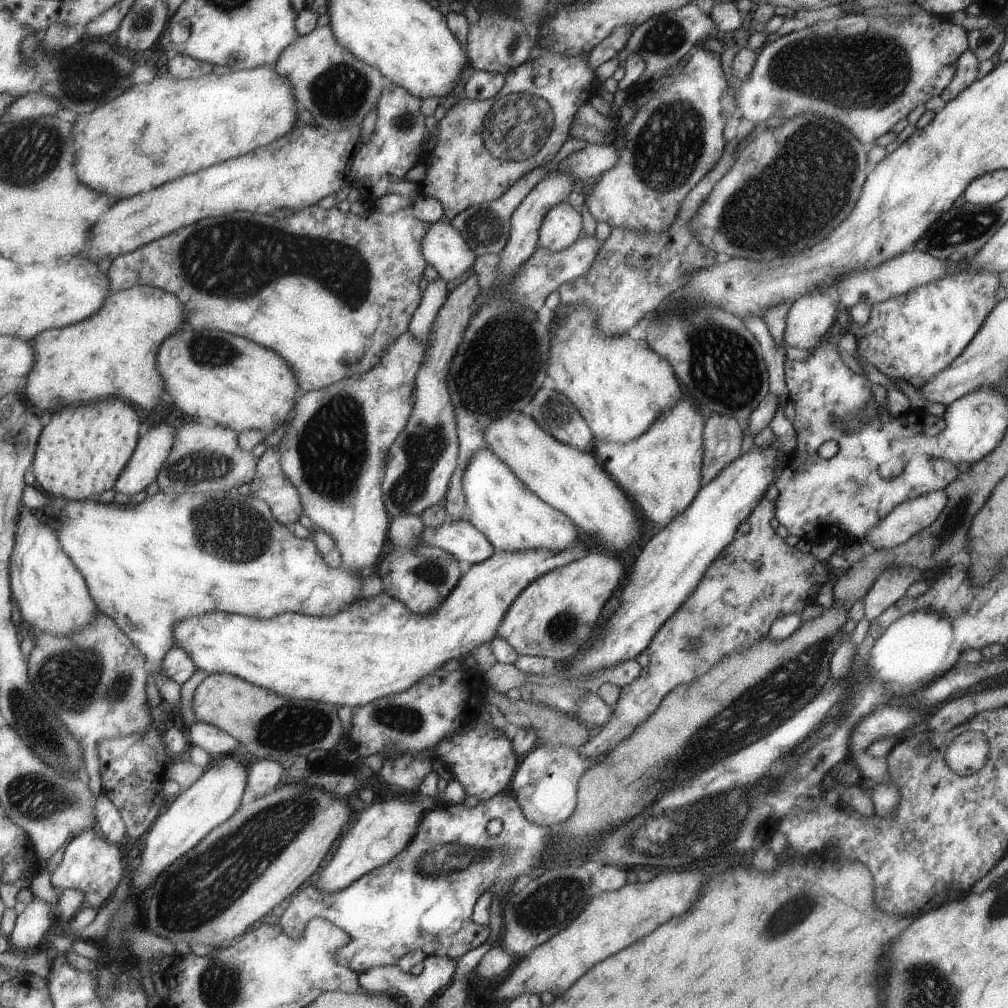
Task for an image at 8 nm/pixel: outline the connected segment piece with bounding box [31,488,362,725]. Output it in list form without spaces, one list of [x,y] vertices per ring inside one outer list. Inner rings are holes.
[[[232,488],[223,493],[219,491],[199,494],[177,493],[176,496],[159,490],[154,495],[147,495],[138,504],[127,503],[126,505],[118,505],[113,503],[113,501],[110,503],[98,502],[95,498],[85,499],[84,501],[67,501],[62,497],[51,497],[49,498],[51,504],[31,509],[31,512],[36,516],[38,521],[47,525],[56,534],[65,556],[69,558],[75,565],[75,568],[78,568],[78,571],[82,574],[97,610],[105,616],[110,616],[116,626],[123,631],[123,634],[127,635],[133,646],[144,656],[147,672],[154,678],[162,701],[169,704],[170,712],[167,714],[178,725],[181,725],[181,714],[179,713],[179,708],[181,708],[181,700],[179,699],[180,686],[172,680],[161,676],[161,673],[158,671],[159,663],[162,661],[164,654],[173,646],[171,629],[177,621],[189,618],[191,615],[213,612],[215,608],[224,613],[231,612],[233,614],[233,612],[237,612],[237,614],[243,614],[243,616],[247,614],[247,616],[259,616],[259,618],[265,618],[265,616],[269,618],[273,614],[281,614],[281,610],[301,613],[310,617],[330,617],[337,614],[341,606],[351,602],[358,595],[358,590],[360,589],[362,576],[348,571],[343,566],[339,566],[337,569],[328,567],[323,562],[321,556],[319,556],[311,539],[303,540],[295,537],[291,528],[283,526],[273,518],[272,512],[264,500],[251,495],[242,495],[236,489]],[[207,504],[209,504],[209,536],[215,542],[207,542],[207,538],[209,538],[207,536]]]

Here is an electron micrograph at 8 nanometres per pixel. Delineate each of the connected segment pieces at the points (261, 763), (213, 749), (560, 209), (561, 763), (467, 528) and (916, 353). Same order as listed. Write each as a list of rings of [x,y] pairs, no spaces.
[[[252,759],[246,778],[246,798],[260,797],[283,782],[281,764],[266,759]]]
[[[193,722],[185,730],[191,746],[198,746],[214,757],[232,753],[239,743],[225,731],[207,723]]]
[[[566,201],[548,210],[539,225],[538,246],[560,251],[571,246],[582,235],[582,216]]]
[[[536,744],[519,759],[512,778],[512,788],[517,794],[517,802],[525,820],[542,827],[553,827],[571,814],[575,808],[579,777],[607,754],[590,761],[580,757],[574,750],[557,744],[553,748]]]
[[[467,518],[461,521],[449,520],[436,529],[424,526],[422,542],[448,552],[464,567],[481,562],[495,552],[494,546]]]
[[[963,271],[918,286],[905,294],[873,305],[870,309],[870,316],[864,325],[859,326],[853,322],[849,324],[848,332],[856,340],[856,353],[853,355],[853,359],[858,364],[859,360],[872,364],[890,380],[897,378],[897,380],[908,381],[913,376],[927,380],[930,376],[943,370],[975,336],[983,319],[997,302],[995,289],[998,286],[999,280],[996,274]]]

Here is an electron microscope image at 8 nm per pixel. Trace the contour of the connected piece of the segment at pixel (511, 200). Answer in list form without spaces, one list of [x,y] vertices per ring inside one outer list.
[[[575,138],[567,139],[561,144],[559,150],[549,162],[537,165],[535,168],[529,170],[529,172],[522,174],[499,198],[491,202],[468,206],[450,219],[450,223],[461,233],[461,238],[470,248],[470,251],[476,257],[485,253],[500,254],[500,252],[503,252],[510,229],[509,217],[513,210],[519,206],[519,202],[527,196],[527,193],[535,186],[536,182],[539,182],[540,178],[543,178],[552,170],[552,166],[561,162],[569,154],[584,148],[586,144],[585,140],[577,140]]]

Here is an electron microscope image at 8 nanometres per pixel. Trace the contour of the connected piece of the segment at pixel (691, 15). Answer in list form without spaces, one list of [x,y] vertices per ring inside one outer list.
[[[691,2],[683,5],[677,10],[670,10],[663,14],[658,14],[657,16],[651,17],[649,20],[643,22],[639,26],[633,28],[632,33],[627,37],[627,40],[624,44],[624,50],[628,53],[638,54],[645,62],[647,66],[643,69],[641,73],[641,82],[651,82],[651,80],[660,79],[663,75],[669,75],[675,70],[677,62],[685,56],[685,53],[691,49],[696,42],[707,34],[716,34],[719,40],[723,41],[726,44],[726,50],[720,54],[720,66],[723,74],[725,75],[727,84],[730,87],[733,87],[734,90],[741,84],[740,80],[737,80],[733,73],[731,72],[732,58],[737,52],[737,46],[735,45],[733,39],[731,40],[731,33],[719,33],[712,20],[708,15],[704,15],[700,10],[693,5]]]

